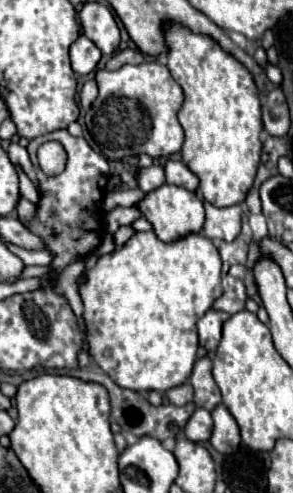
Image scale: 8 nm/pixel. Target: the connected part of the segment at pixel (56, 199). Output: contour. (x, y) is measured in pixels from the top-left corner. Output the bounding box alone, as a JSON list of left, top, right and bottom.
[27,130,109,274]

